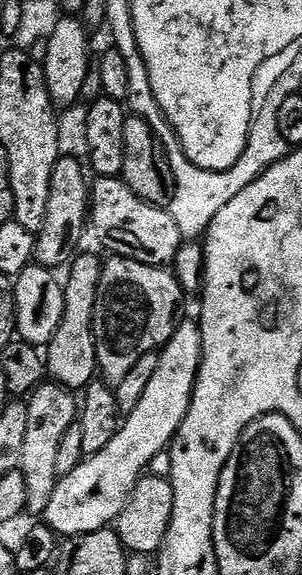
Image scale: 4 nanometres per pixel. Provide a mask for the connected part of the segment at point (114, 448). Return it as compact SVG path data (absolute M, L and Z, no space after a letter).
M181 320L170 340L159 352L158 368L154 371L149 385L142 391L141 400L137 406L121 422L121 429L115 433L114 438L102 451L85 458L74 471L68 472L66 476L57 481L54 493L50 497L50 503L47 504L47 509L42 515L43 522L50 526L57 533L57 536L67 539L79 534L89 534L90 531L102 530L113 524L120 516L134 487L151 466L153 457L167 450L176 436L178 427L181 426L182 419L186 417L186 411L189 410L189 405L192 402L197 373L200 370L201 345L199 324L195 320Z

